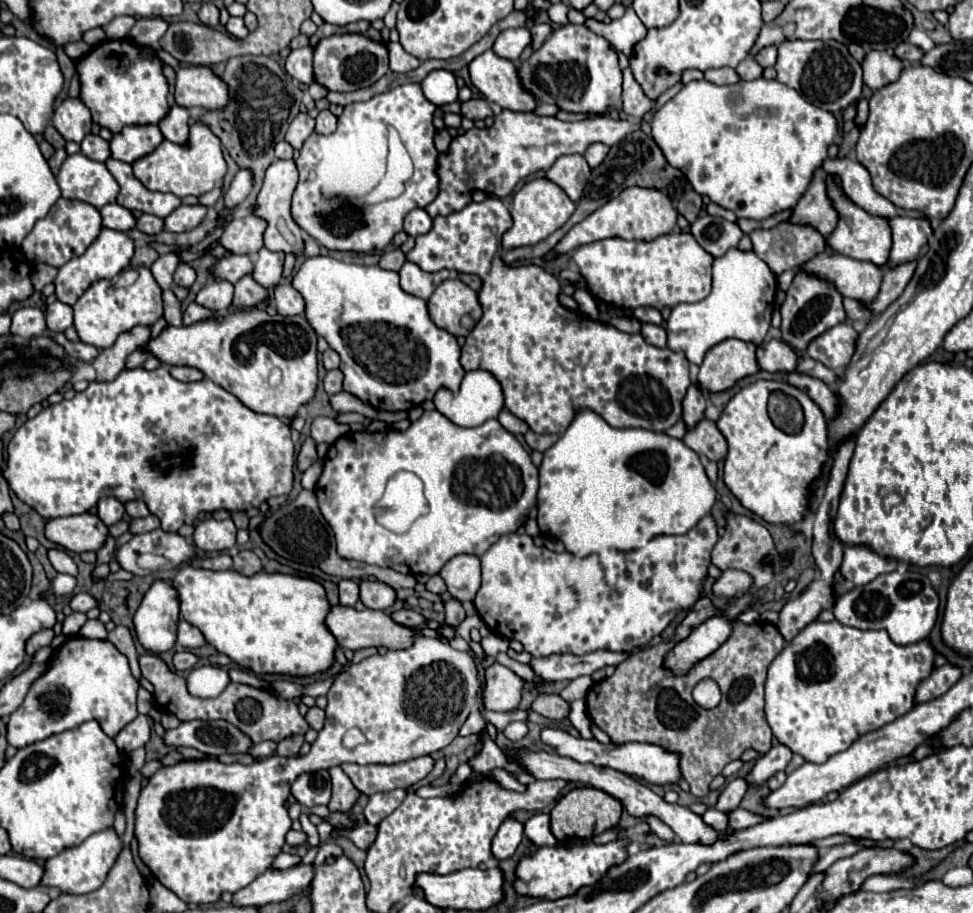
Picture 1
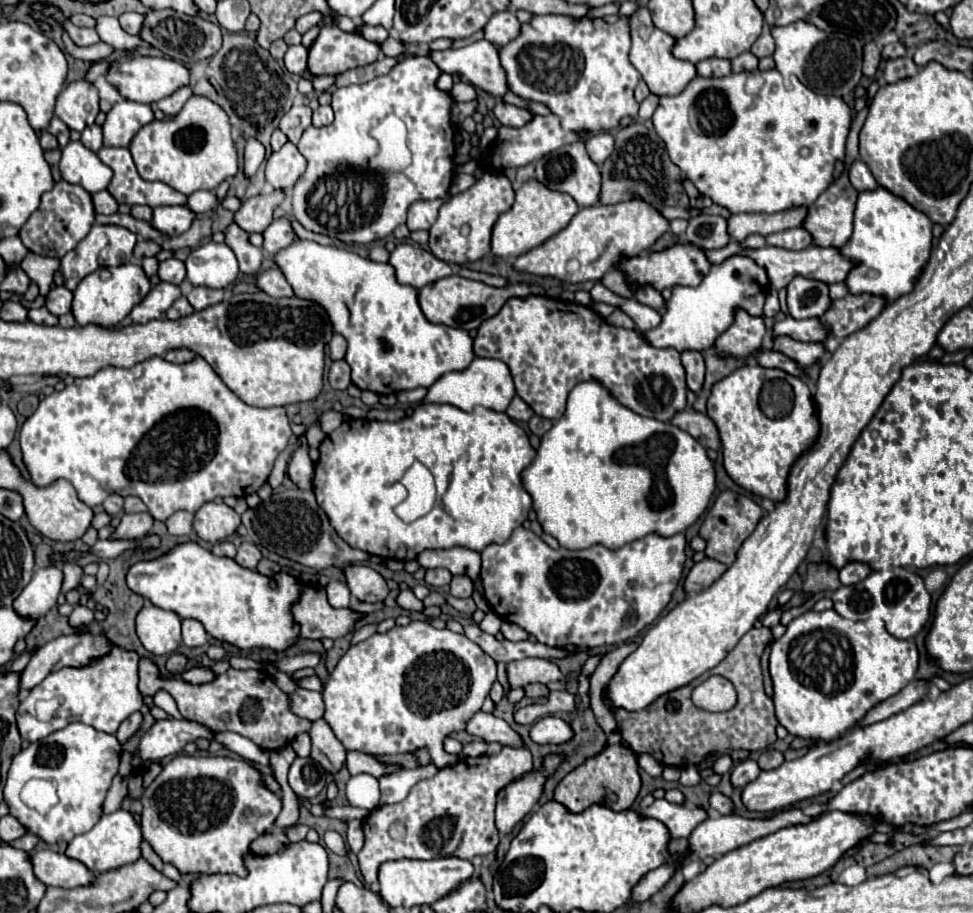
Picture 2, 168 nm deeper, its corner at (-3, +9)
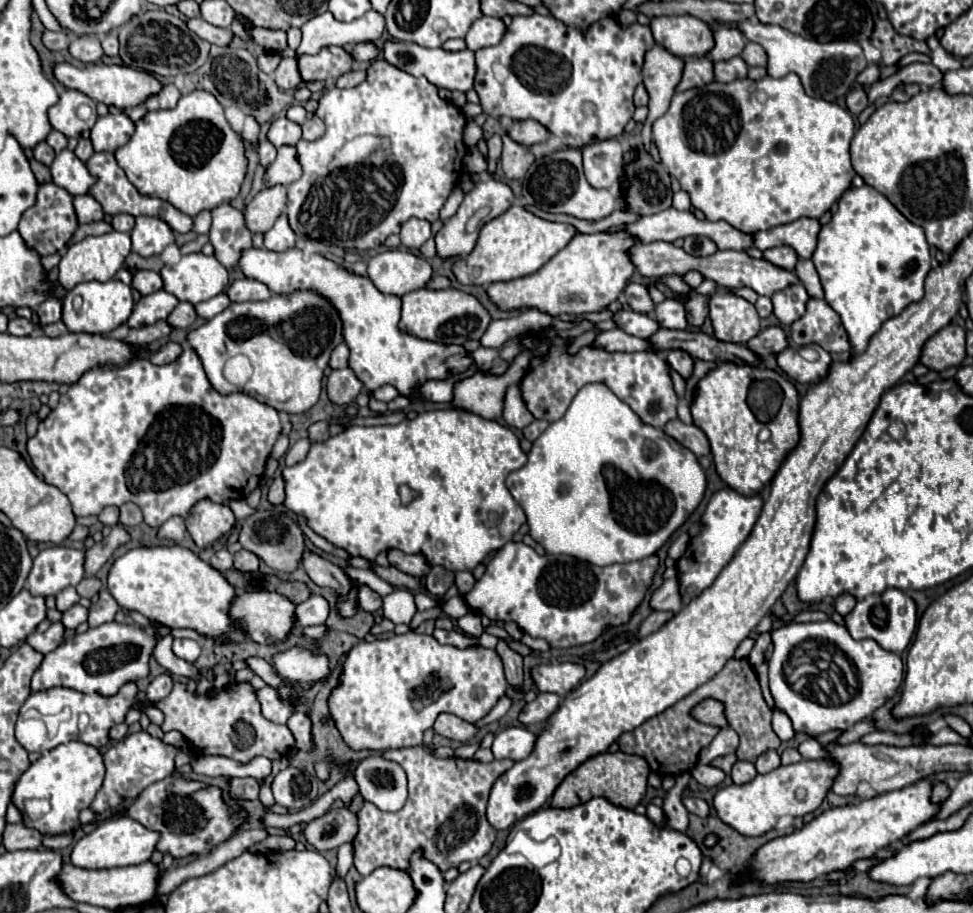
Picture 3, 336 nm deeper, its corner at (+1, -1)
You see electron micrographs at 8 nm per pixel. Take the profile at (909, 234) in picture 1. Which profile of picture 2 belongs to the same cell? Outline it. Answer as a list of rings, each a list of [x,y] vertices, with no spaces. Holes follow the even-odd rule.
[[[884,187],[860,191],[854,209],[852,237],[838,251],[844,259],[856,263],[844,279],[848,291],[852,295],[868,293],[884,297],[886,305],[890,305],[914,289],[928,263],[932,251],[932,221]]]

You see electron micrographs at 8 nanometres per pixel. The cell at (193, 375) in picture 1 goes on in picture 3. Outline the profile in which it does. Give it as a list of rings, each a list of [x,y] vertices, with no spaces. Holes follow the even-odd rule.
[[[166,343],[162,349],[158,349],[156,353],[150,355],[150,361],[154,365],[166,365],[166,363],[174,363],[174,359],[178,359],[178,355],[182,355],[182,347],[178,343]]]

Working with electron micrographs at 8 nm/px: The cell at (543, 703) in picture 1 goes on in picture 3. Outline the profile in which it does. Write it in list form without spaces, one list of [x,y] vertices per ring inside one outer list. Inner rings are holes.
[[[500,639],[498,647],[496,647],[498,655],[502,657],[504,661],[504,675],[506,675],[506,681],[512,689],[520,691],[522,689],[522,683],[524,683],[524,665],[522,665],[522,657],[518,653],[514,653],[506,641]]]

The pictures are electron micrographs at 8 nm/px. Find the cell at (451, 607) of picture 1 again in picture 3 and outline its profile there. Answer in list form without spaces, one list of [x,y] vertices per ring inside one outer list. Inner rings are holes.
[[[462,571],[462,573],[456,573],[456,589],[458,589],[458,597],[460,599],[466,599],[466,595],[470,593],[470,589],[474,587],[474,577],[470,571]]]

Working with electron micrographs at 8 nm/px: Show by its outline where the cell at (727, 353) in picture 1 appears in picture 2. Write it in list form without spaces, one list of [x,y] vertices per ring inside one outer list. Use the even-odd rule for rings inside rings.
[[[736,309],[734,323],[718,335],[716,349],[718,353],[730,353],[736,357],[750,357],[754,349],[762,347],[766,327],[762,317],[752,317],[744,309]]]

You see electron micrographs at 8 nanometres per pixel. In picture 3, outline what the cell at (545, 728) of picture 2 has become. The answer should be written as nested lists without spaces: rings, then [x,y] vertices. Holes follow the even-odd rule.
[[[508,727],[494,737],[492,753],[496,759],[508,757],[514,761],[522,761],[526,759],[526,755],[530,755],[530,751],[534,751],[534,739],[536,735],[524,727]]]

